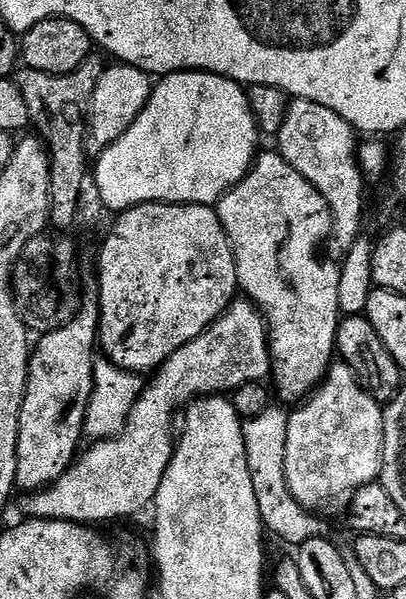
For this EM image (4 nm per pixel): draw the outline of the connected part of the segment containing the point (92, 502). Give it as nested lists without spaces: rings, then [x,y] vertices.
[[[236,299],[230,305],[230,308],[203,331],[199,337],[192,339],[192,343],[188,343],[184,347],[180,347],[180,351],[176,351],[173,355],[153,370],[152,376],[149,378],[148,384],[143,388],[142,393],[136,399],[136,403],[132,407],[132,411],[126,420],[126,428],[116,437],[108,437],[98,439],[93,442],[91,449],[83,448],[80,456],[67,469],[66,473],[60,475],[60,479],[53,481],[50,486],[40,489],[29,494],[30,497],[26,501],[25,516],[30,519],[49,519],[52,521],[77,521],[79,523],[98,523],[94,521],[118,521],[121,517],[134,517],[141,509],[149,510],[154,503],[154,496],[160,487],[160,483],[164,479],[164,471],[168,471],[168,463],[174,458],[174,446],[176,444],[176,425],[174,429],[174,409],[181,410],[190,404],[195,398],[207,395],[230,395],[235,389],[238,389],[244,383],[252,383],[253,381],[265,382],[271,376],[270,371],[270,335],[266,328],[266,318],[262,316],[261,309],[249,299]]]

